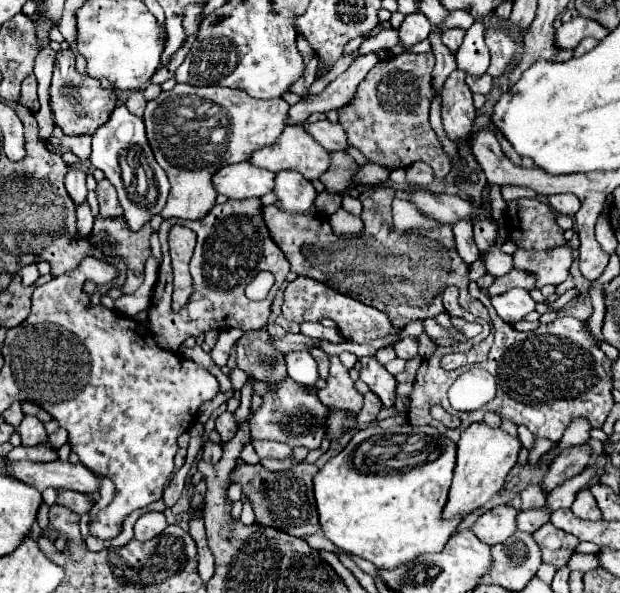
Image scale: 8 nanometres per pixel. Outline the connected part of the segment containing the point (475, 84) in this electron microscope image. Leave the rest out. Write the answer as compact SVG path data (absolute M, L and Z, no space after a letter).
M484 74L482 78L466 78L466 84L468 84L468 88L472 90L472 92L478 92L478 94L488 94L490 92L490 88L492 88L492 76L488 76L488 74Z

